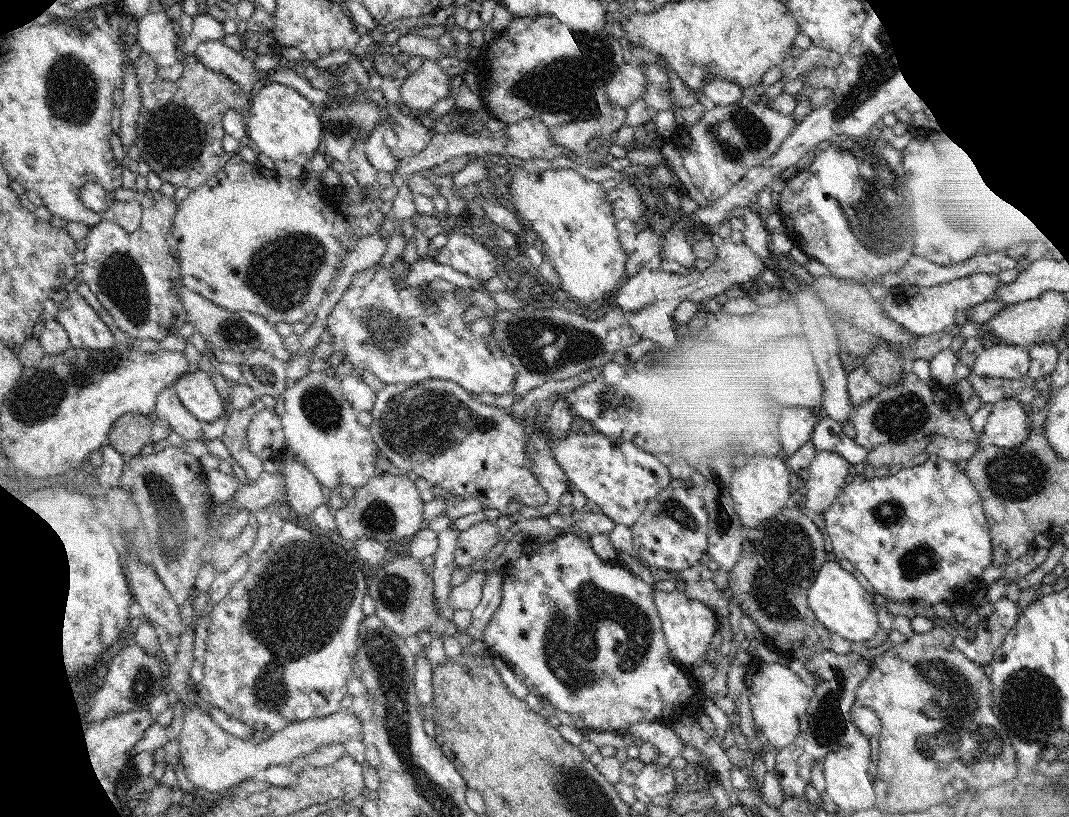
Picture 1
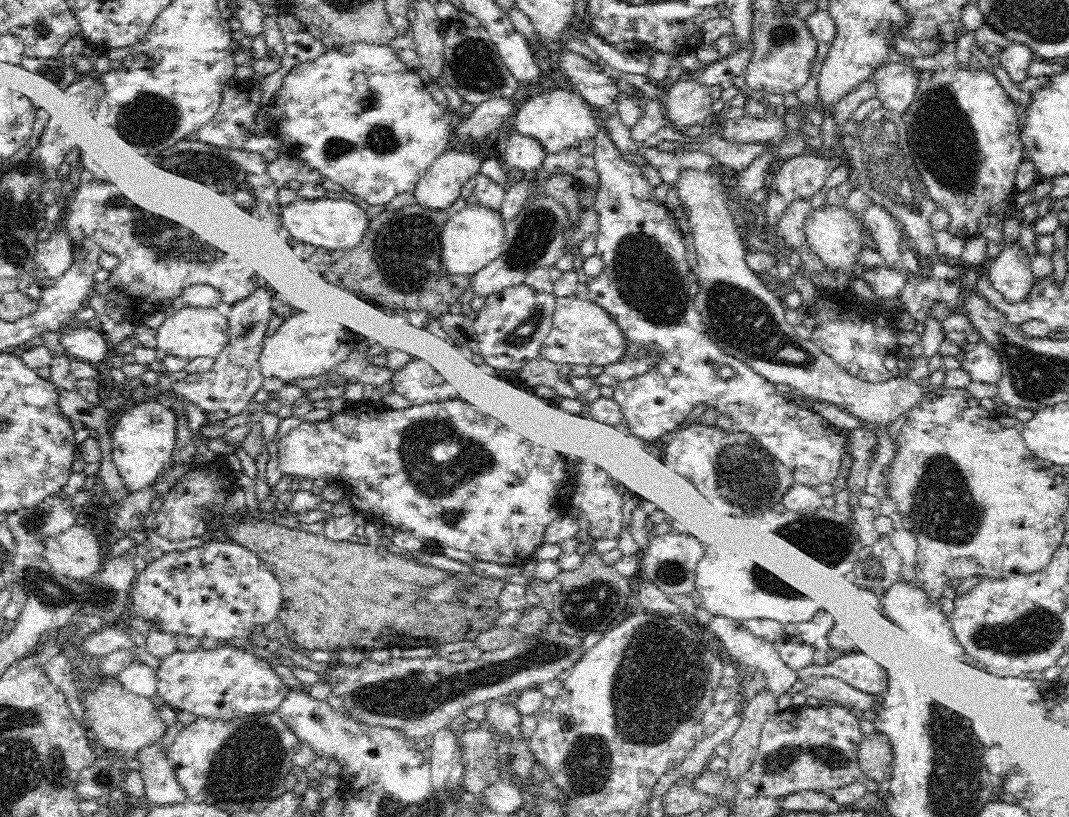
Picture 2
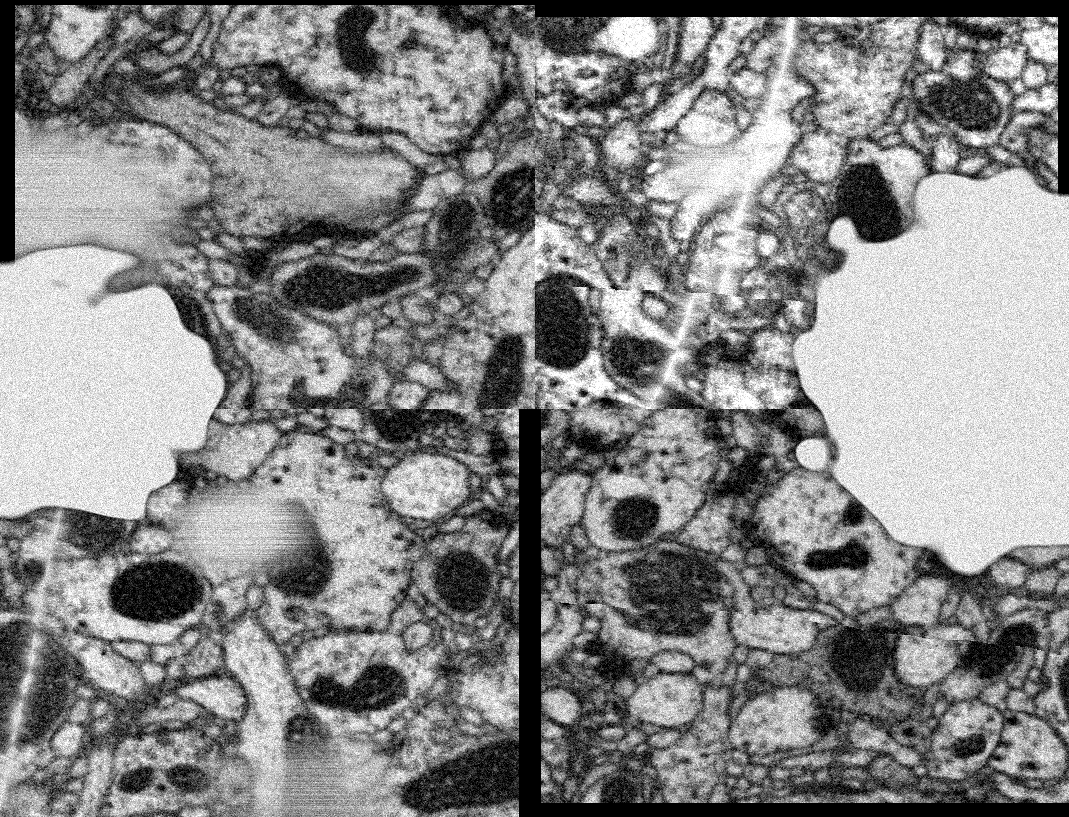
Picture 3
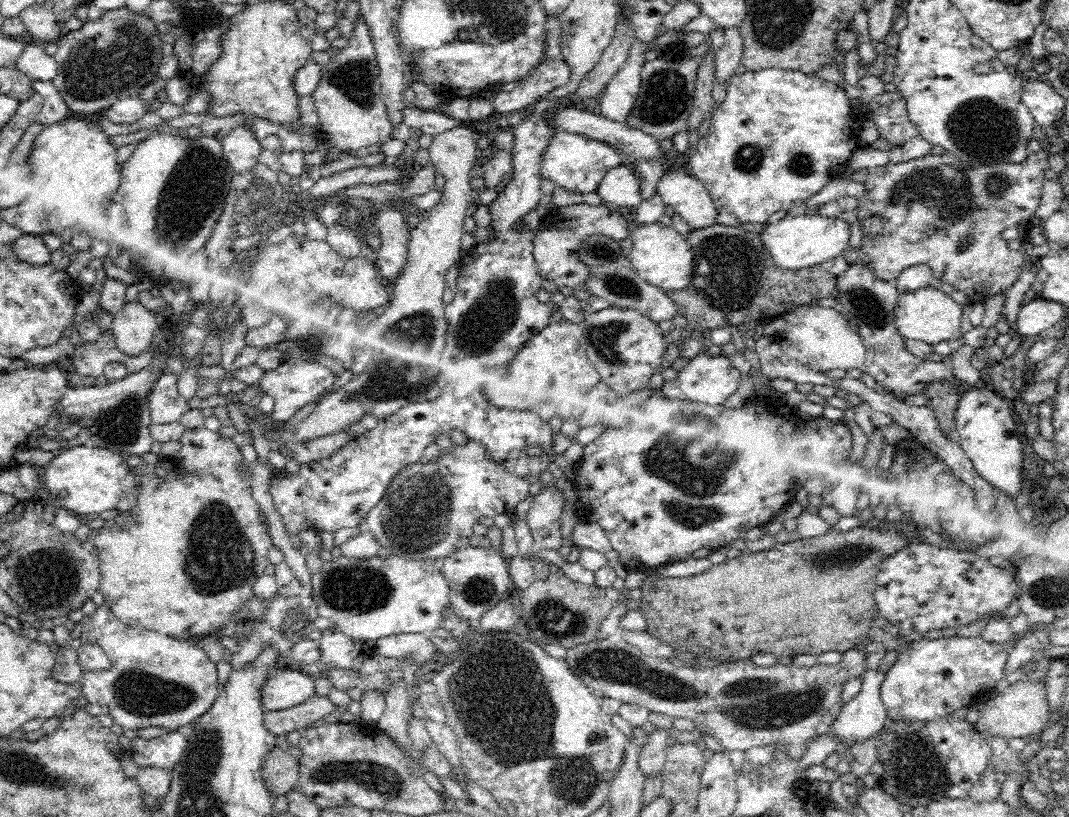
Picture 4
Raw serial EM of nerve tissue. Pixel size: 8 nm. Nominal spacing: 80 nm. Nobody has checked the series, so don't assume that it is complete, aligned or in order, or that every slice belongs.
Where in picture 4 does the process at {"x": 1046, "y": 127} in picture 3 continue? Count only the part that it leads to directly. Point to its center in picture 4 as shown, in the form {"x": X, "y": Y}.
{"x": 12, "y": 82}

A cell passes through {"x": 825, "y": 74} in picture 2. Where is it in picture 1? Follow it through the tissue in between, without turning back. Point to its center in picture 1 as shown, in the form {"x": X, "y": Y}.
{"x": 739, "y": 35}

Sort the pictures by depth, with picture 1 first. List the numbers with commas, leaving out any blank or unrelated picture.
1, 4, 2, 3

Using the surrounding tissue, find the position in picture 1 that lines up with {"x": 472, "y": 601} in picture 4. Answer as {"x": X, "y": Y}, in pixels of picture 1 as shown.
{"x": 372, "y": 515}

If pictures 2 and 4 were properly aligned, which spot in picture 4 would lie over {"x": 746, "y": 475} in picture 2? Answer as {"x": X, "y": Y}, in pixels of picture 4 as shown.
{"x": 416, "y": 515}

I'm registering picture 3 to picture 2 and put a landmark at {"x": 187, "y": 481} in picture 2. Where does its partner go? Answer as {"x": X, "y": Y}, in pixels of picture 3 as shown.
{"x": 118, "y": 62}

